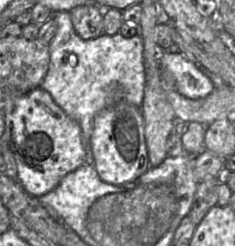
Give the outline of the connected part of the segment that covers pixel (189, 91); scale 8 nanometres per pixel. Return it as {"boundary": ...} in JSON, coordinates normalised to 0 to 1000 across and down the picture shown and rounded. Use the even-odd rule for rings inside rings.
{"boundary":[[[698,203],[685,268],[736,309],[757,374],[804,402],[868,398],[915,358],[889,313],[774,211]]]}

